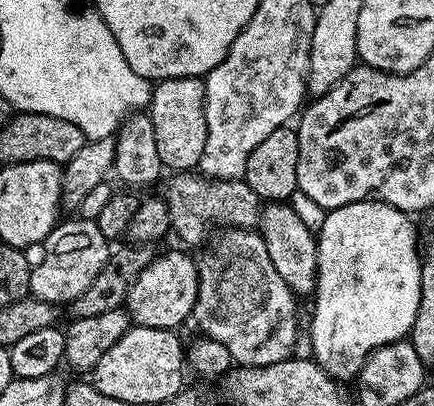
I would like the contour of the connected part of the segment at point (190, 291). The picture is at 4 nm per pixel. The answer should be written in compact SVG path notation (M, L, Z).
M186 250L183 251L156 254L130 287L125 309L136 326L179 329L186 319L194 316L195 302L199 296L199 264L186 255Z

